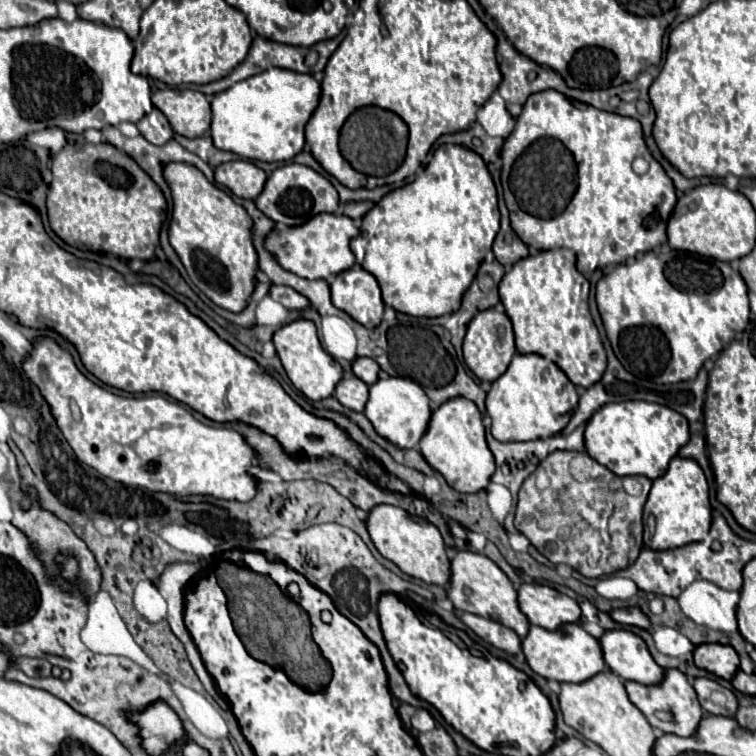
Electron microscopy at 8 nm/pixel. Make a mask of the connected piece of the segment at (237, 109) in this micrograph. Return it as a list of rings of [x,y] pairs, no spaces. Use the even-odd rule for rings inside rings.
[[[270,68],[228,90],[212,100],[212,140],[218,150],[234,152],[240,158],[282,162],[292,160],[304,148],[304,126],[320,100],[320,84],[310,74]]]

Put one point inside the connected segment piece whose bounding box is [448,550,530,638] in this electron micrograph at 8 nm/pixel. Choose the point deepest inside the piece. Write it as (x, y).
(478, 586)

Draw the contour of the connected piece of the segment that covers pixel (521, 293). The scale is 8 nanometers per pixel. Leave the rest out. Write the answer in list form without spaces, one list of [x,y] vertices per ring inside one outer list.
[[[556,248],[522,258],[500,280],[500,300],[512,322],[516,350],[552,360],[572,384],[589,388],[606,370],[606,352],[588,310],[590,282],[576,268],[570,248]]]

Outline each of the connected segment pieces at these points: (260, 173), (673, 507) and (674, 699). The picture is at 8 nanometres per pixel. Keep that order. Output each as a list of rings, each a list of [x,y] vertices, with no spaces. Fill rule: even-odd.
[[[234,160],[218,166],[214,170],[214,178],[218,184],[232,190],[232,194],[236,194],[238,198],[248,200],[254,200],[266,184],[264,170],[246,160]]]
[[[672,458],[664,476],[652,482],[648,502],[644,506],[644,518],[654,516],[654,530],[650,538],[650,526],[644,526],[644,546],[652,550],[670,550],[690,542],[700,542],[710,530],[710,500],[708,482],[702,468],[690,458]]]
[[[674,668],[666,670],[666,678],[660,686],[644,686],[644,684],[638,684],[638,682],[632,682],[632,680],[628,680],[624,686],[626,686],[630,702],[660,732],[676,734],[676,736],[684,736],[684,738],[694,736],[698,732],[698,722],[704,718],[704,712],[702,712],[702,706],[698,704],[698,698],[696,698],[696,692],[694,692],[692,684],[688,682],[688,678],[680,670],[674,670]],[[656,712],[666,712],[668,716],[664,720],[660,720],[656,716]]]

